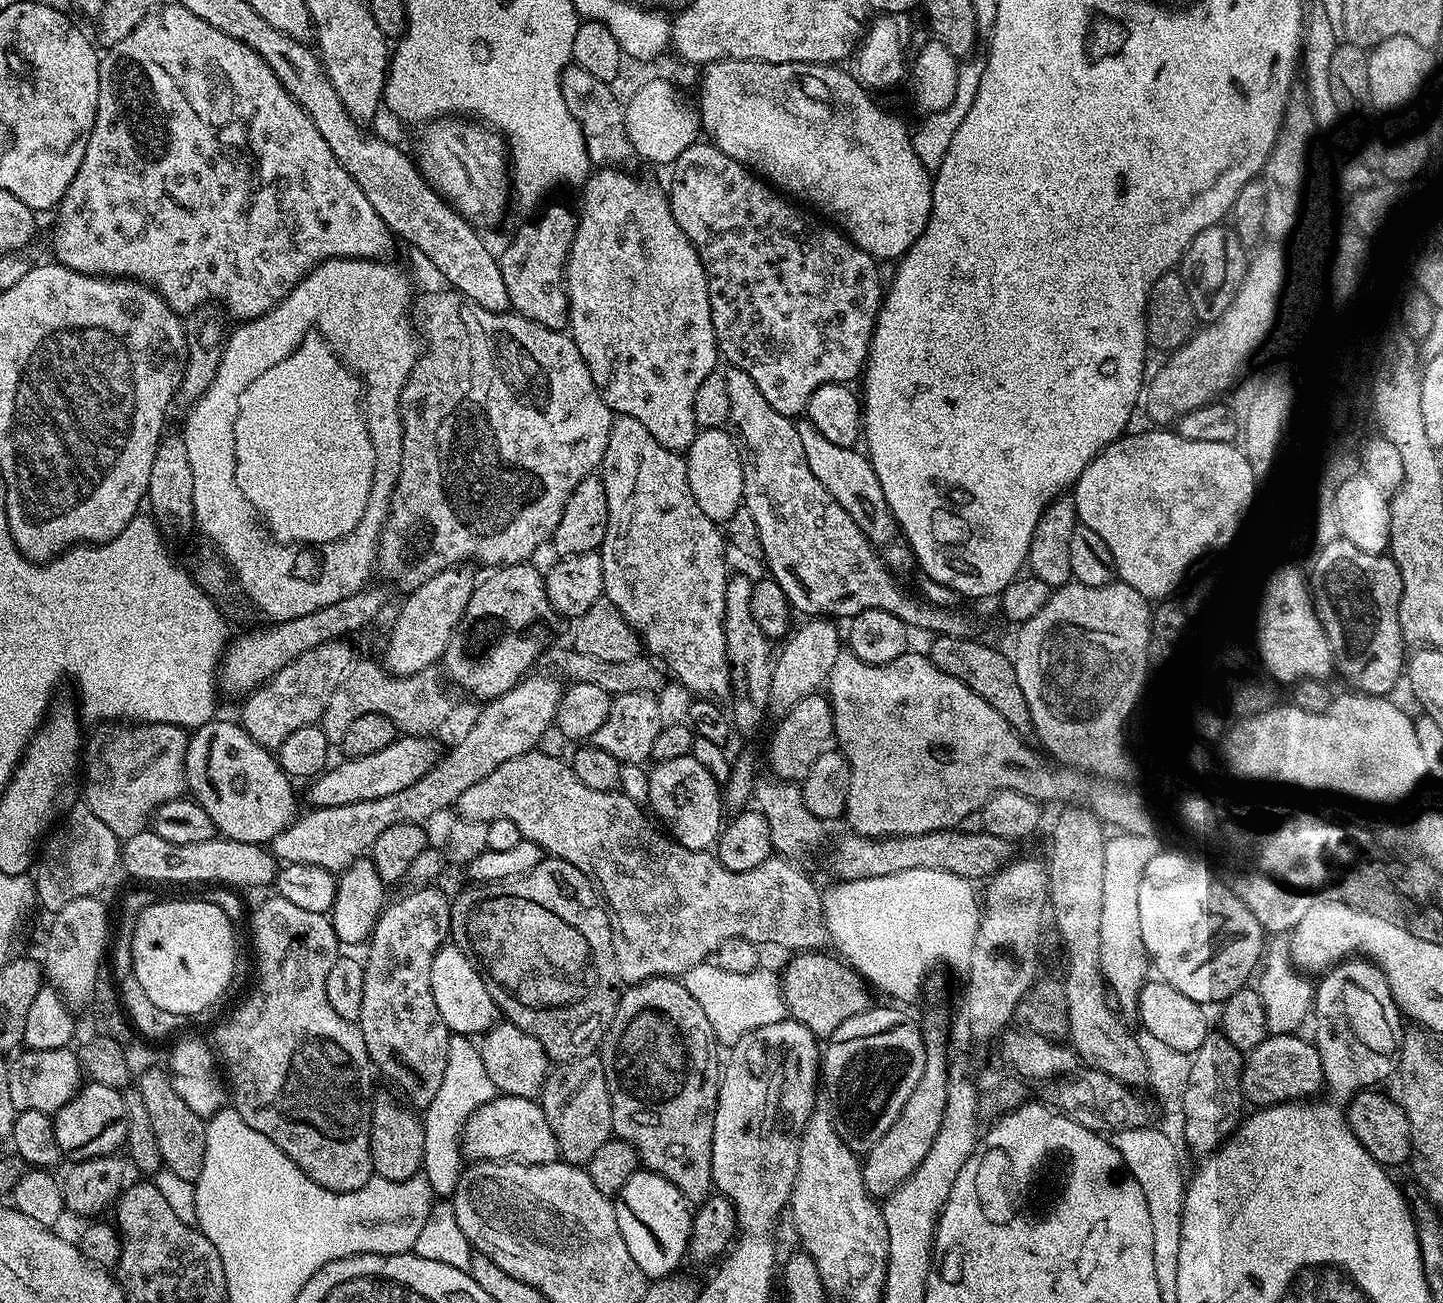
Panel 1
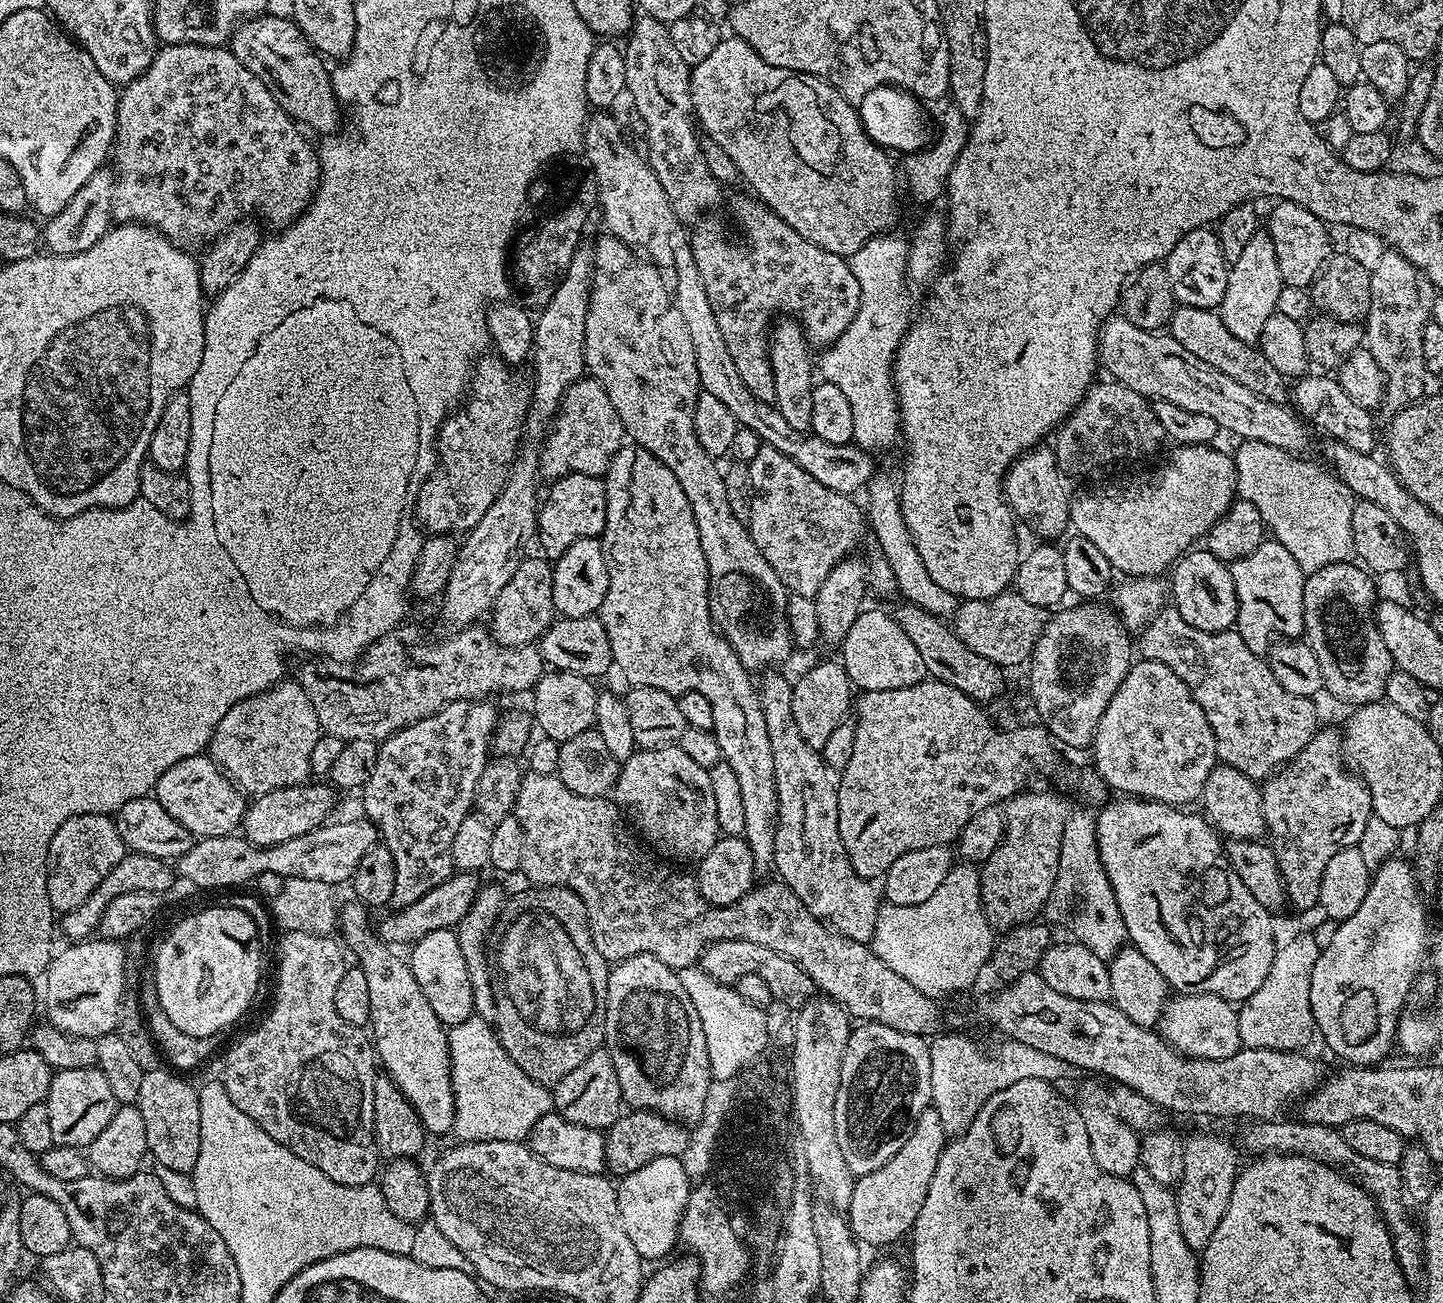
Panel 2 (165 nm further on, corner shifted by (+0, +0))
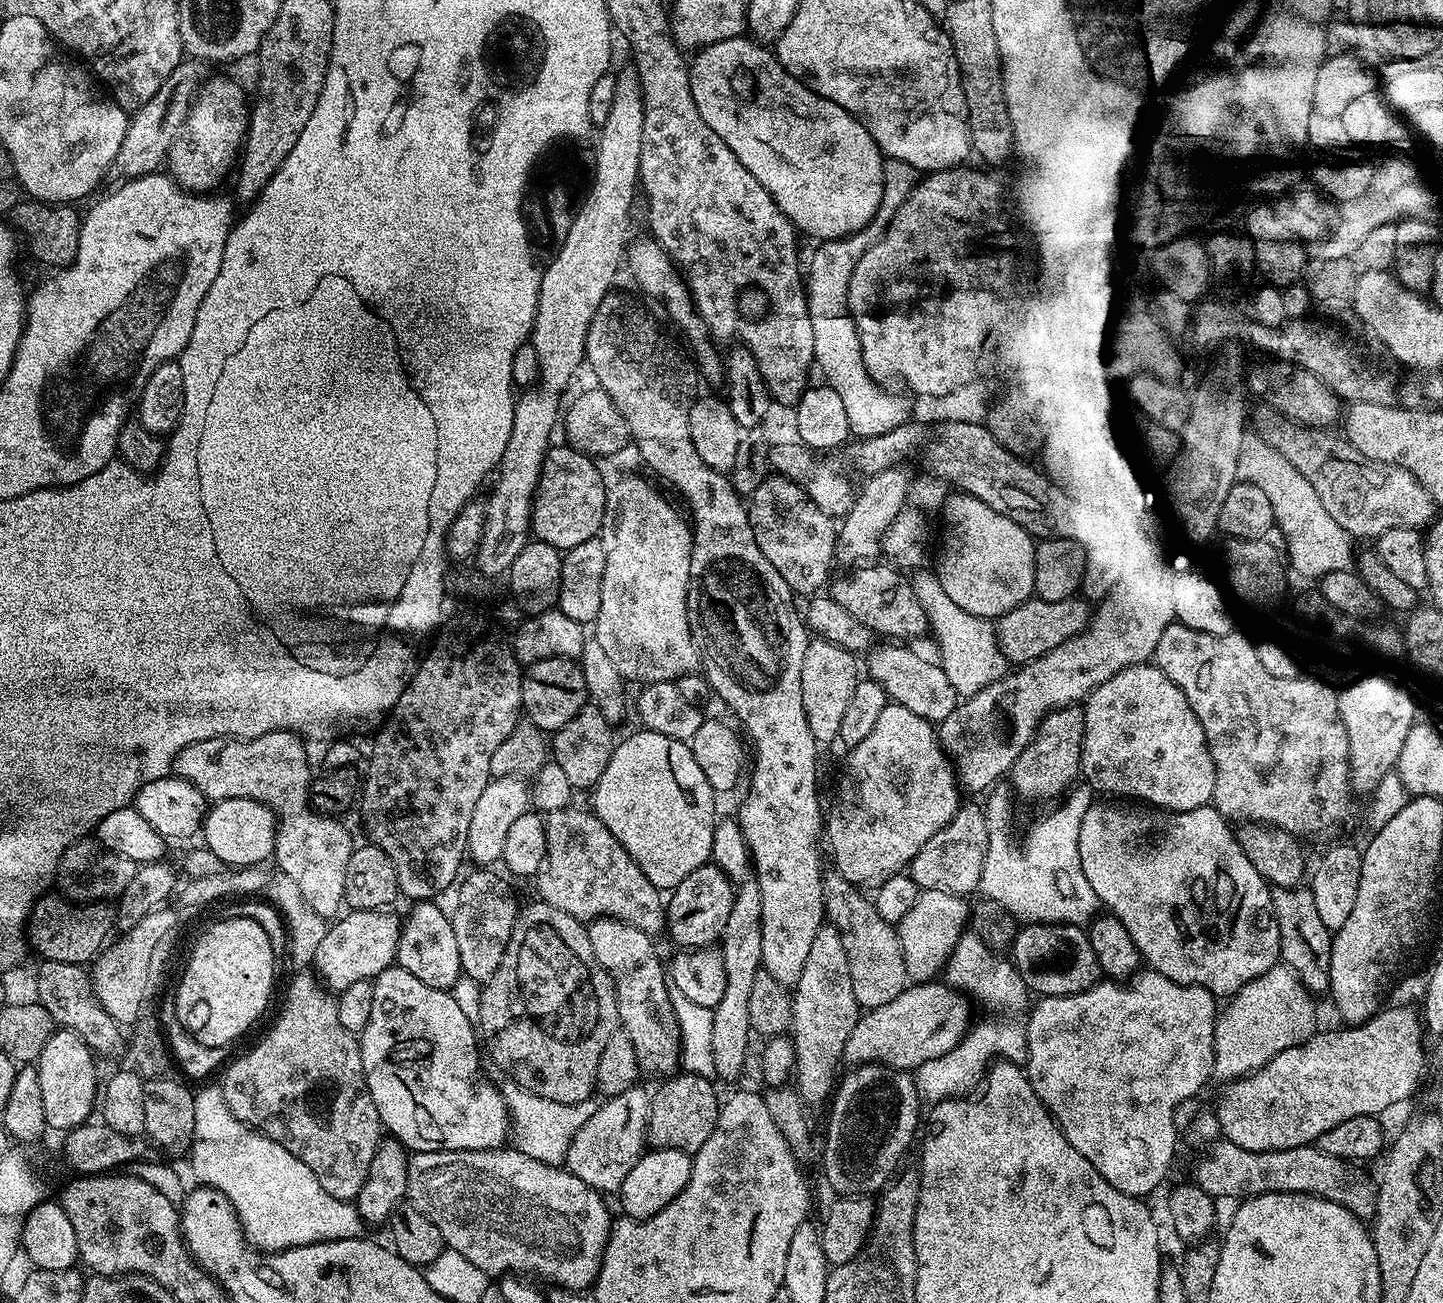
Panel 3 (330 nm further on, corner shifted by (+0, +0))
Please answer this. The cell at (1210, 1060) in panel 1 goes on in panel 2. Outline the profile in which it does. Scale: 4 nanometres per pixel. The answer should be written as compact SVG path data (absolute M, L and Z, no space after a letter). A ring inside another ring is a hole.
M1200 1132L1197 1136L1183 1141L1186 1170L1178 1185L1178 1222L1182 1225L1182 1235L1186 1237L1186 1244L1197 1254L1203 1252L1210 1238L1214 1238L1218 1222L1226 1218L1230 1194L1234 1194L1234 1182L1240 1175L1242 1159L1240 1160L1241 1153L1237 1145L1233 1144L1216 1132Z

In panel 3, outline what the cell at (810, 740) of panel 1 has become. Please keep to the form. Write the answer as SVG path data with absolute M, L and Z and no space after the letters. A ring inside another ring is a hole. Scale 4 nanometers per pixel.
M819 638L809 643L802 658L802 706L806 712L810 734L816 739L817 745L824 746L840 735L842 714L850 703L858 679L856 660L857 657L847 648Z

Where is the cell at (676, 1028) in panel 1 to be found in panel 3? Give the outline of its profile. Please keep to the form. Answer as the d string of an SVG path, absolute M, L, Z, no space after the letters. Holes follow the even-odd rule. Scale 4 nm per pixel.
M609 916L591 921L587 930L594 958L598 958L612 980L620 1015L619 1027L630 1038L630 1042L634 1042L634 1054L640 1063L640 1072L675 1073L679 1069L676 1067L682 1064L682 1033L670 1002L666 964L660 961L652 945L653 937Z

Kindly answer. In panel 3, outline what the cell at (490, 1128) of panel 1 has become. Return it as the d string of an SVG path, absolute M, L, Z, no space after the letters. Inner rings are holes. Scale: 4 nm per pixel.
M641 1086L627 1088L620 1096L613 1096L601 1103L595 1114L574 1134L568 1147L566 1167L582 1178L586 1186L601 1194L619 1193L626 1174L639 1162L646 1148L650 1095Z

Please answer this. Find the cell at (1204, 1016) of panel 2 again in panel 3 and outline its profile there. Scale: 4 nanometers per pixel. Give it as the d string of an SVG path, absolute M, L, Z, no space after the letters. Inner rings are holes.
M1144 970L1129 984L1098 982L1090 990L1073 996L1045 996L1035 1002L1037 1004L1033 1006L1032 1013L1028 1016L1028 1024L1026 1023L1026 1075L1034 1094L1038 1094L1040 1101L1046 1105L1070 1146L1074 1146L1074 1150L1078 1150L1078 1154L1082 1154L1082 1158L1086 1158L1086 1162L1090 1162L1090 1166L1094 1166L1094 1170L1098 1170L1098 1174L1102 1174L1102 1178L1106 1178L1110 1186L1127 1196L1147 1197L1147 1192L1154 1191L1163 1182L1164 1175L1172 1164L1172 1155L1176 1152L1176 1107L1186 1103L1208 1079L1213 1079L1212 1067L1216 1061L1214 1034L1218 1015L1217 997L1205 988L1193 984L1176 984L1160 972Z

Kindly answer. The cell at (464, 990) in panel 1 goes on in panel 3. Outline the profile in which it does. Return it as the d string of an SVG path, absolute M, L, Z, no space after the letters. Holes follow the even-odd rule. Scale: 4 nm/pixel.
M420 902L403 921L400 941L396 951L396 964L405 968L418 982L426 982L431 988L451 990L460 980L460 959L458 941L454 938L454 926L451 919L436 905L436 902Z

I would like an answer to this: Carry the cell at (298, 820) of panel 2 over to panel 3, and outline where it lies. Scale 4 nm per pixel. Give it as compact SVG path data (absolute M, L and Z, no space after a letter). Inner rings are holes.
M250 798L215 801L207 809L202 825L203 847L213 851L226 866L233 869L260 866L273 855L276 847L278 817L272 809Z

